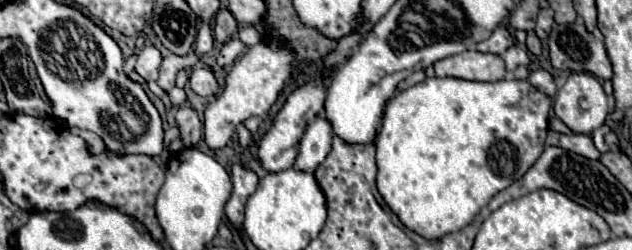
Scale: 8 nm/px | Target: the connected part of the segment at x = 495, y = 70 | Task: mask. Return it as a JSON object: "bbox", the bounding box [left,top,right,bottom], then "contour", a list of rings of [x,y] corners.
{"bbox":[433,51,505,81],"contour":[[[463,51],[437,61],[433,67],[437,77],[459,77],[467,81],[499,81],[505,77],[505,63],[495,53]]]}

